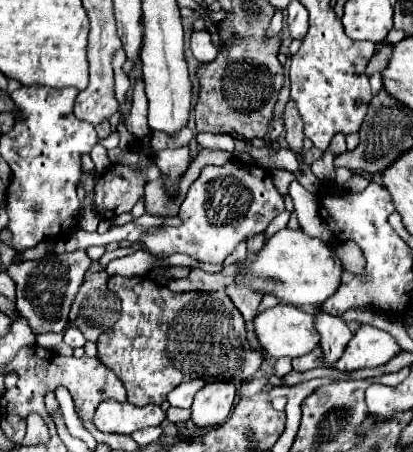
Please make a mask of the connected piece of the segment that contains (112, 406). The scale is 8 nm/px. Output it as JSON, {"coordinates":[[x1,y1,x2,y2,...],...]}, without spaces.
{"coordinates":[[105,399,97,405,93,413,93,425,105,433,133,433,137,429,145,429,151,425,161,425,165,413,159,405,135,407,131,403,119,403,115,399]]}

